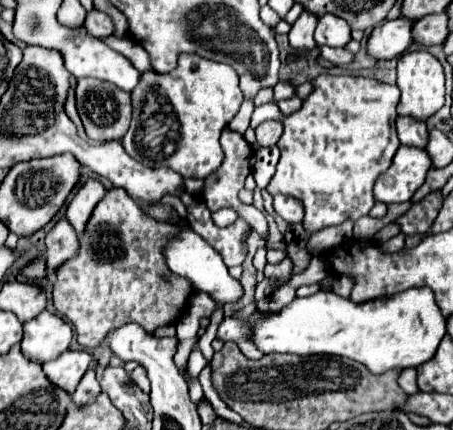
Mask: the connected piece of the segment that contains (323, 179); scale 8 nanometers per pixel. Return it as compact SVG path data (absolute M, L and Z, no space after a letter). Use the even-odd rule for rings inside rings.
M320 74L318 78L312 80L312 92L302 102L300 110L292 114L282 114L276 104L262 104L254 110L250 121L250 127L253 129L255 124L264 120L280 120L284 124L284 132L278 140L280 162L266 190L268 194L280 192L284 196L298 198L304 204L306 216L302 226L308 234L314 234L326 226L342 224L344 220L358 220L366 216L374 206L372 186L378 180L378 176L386 168L390 168L392 158L400 146L394 130L394 120L398 118L396 114L398 98L400 98L398 86L384 84L376 78Z

